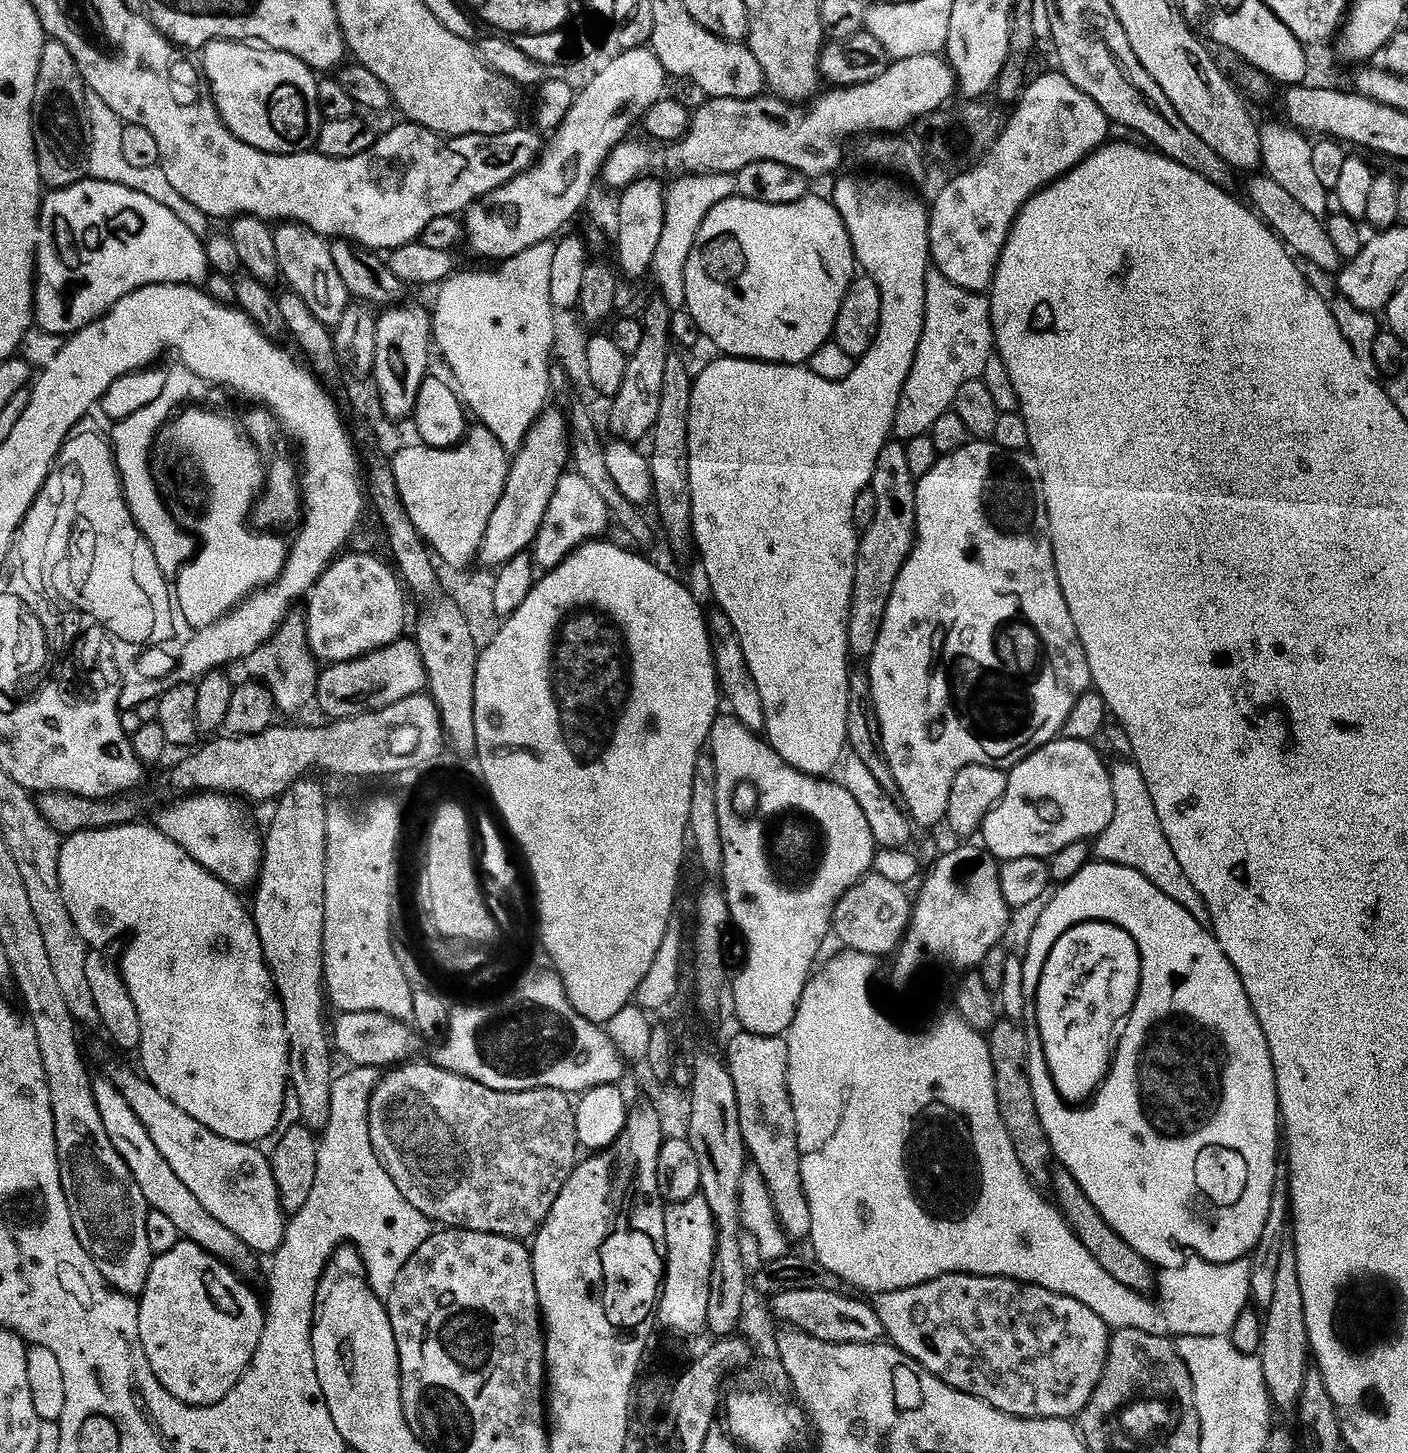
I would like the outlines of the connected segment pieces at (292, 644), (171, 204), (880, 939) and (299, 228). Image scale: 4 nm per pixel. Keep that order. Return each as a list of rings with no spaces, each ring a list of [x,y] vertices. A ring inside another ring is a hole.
[[[288,613],[273,635],[244,658],[244,664],[249,675],[269,690],[280,712],[290,714],[315,699],[320,670],[308,649],[306,621],[301,613]]]
[[[90,90],[85,91],[84,101],[88,103],[87,175],[93,180],[118,182],[122,186],[130,186],[134,190],[155,196],[158,202],[162,202],[167,208],[174,210],[174,214],[178,214],[178,218],[182,218],[182,222],[186,222],[186,226],[190,226],[190,230],[194,230],[196,236],[207,237],[210,232],[209,217],[205,216],[202,210],[198,210],[198,206],[194,206],[194,202],[186,202],[186,198],[182,198],[182,194],[178,194],[174,190],[174,186],[170,186],[170,182],[166,182],[166,174],[162,174],[159,166],[143,169],[130,166],[126,162],[122,155],[122,130],[125,121],[121,120],[118,114],[114,114],[114,110],[110,110],[110,106],[106,106],[106,102],[102,102],[102,98],[98,98],[98,94],[94,94]]]
[[[869,871],[838,898],[832,911],[831,931],[834,936],[836,932],[845,949],[853,952],[865,952],[877,958],[883,957],[883,952],[895,953],[908,931],[908,919],[912,915],[910,896],[904,891],[905,885],[895,884],[879,873]]]
[[[295,222],[277,223],[272,228],[272,237],[280,276],[288,283],[285,285],[306,302],[318,322],[327,326],[336,325],[346,309],[350,293],[346,282],[342,282],[342,274],[338,274],[334,266],[334,258],[330,258],[329,241],[304,224]]]

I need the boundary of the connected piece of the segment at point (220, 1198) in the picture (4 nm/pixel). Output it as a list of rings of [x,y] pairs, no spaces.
[[[112,1064],[106,1072],[106,1079],[118,1090],[118,1094],[122,1094],[122,1098],[126,1100],[126,1106],[134,1112],[138,1122],[146,1130],[146,1134],[150,1134],[150,1142],[158,1146],[158,1154],[166,1158],[166,1163],[170,1166],[170,1170],[174,1170],[174,1174],[178,1174],[182,1186],[186,1186],[186,1190],[190,1190],[190,1194],[194,1194],[194,1198],[198,1198],[198,1202],[202,1202],[207,1212],[214,1218],[218,1218],[218,1222],[222,1222],[226,1230],[234,1230],[245,1249],[256,1254],[259,1252],[275,1253],[284,1240],[286,1213],[280,1207],[280,1195],[278,1186],[274,1182],[269,1157],[263,1156],[256,1149],[255,1143],[231,1140],[214,1134],[214,1130],[202,1126],[198,1118],[190,1118],[186,1110],[174,1106],[174,1102],[170,1102],[166,1094],[158,1091],[149,1082],[147,1076],[141,1074],[135,1067],[133,1068],[127,1068],[124,1064]]]

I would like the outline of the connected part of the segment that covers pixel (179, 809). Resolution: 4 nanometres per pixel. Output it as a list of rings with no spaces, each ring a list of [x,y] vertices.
[[[197,791],[185,795],[177,804],[164,808],[154,819],[155,827],[166,838],[178,842],[194,862],[212,872],[224,884],[237,890],[251,889],[260,873],[262,836],[254,829],[247,828],[240,817],[240,808],[228,794],[219,791]]]

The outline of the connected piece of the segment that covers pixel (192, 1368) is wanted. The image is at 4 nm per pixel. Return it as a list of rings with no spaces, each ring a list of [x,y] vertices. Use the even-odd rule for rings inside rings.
[[[180,1238],[170,1250],[160,1255],[153,1255],[152,1265],[148,1271],[148,1277],[144,1283],[143,1292],[139,1293],[137,1306],[137,1326],[138,1338],[140,1339],[142,1350],[146,1354],[146,1362],[150,1366],[150,1370],[155,1372],[156,1381],[165,1388],[174,1398],[178,1398],[184,1404],[193,1404],[194,1406],[208,1405],[218,1402],[228,1391],[240,1381],[240,1376],[248,1369],[252,1362],[254,1350],[258,1347],[258,1338],[262,1334],[262,1326],[264,1325],[265,1305],[256,1297],[256,1292],[241,1278],[235,1271],[231,1272],[229,1265],[221,1260],[219,1256],[210,1255],[202,1246],[198,1246],[193,1240],[185,1240]]]

